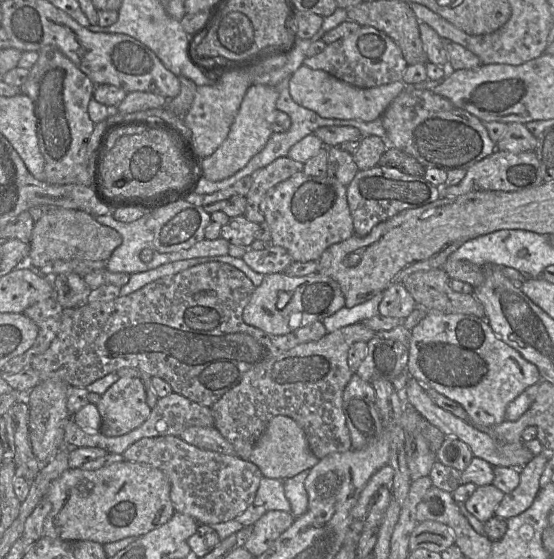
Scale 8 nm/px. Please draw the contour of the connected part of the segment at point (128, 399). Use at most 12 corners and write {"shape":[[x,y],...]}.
{"shape":[[120,377],[96,405],[100,432],[129,433],[151,413],[142,381]]}

